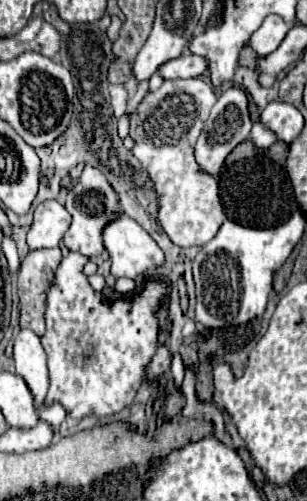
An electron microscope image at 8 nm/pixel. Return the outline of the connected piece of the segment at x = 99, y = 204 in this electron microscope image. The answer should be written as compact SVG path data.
M102 172L102 188L96 184L96 180L92 178L82 178L72 190L68 190L66 196L66 210L72 216L72 224L68 228L68 232L64 234L64 244L68 246L68 250L80 252L86 258L98 258L104 252L104 242L102 242L102 230L118 218L118 214L122 212L120 208L120 200L116 190L112 188L112 184L106 180L104 172Z

